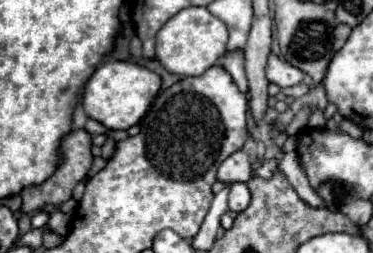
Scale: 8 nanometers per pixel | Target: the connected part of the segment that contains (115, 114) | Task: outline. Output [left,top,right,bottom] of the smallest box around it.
[82,59,162,131]

